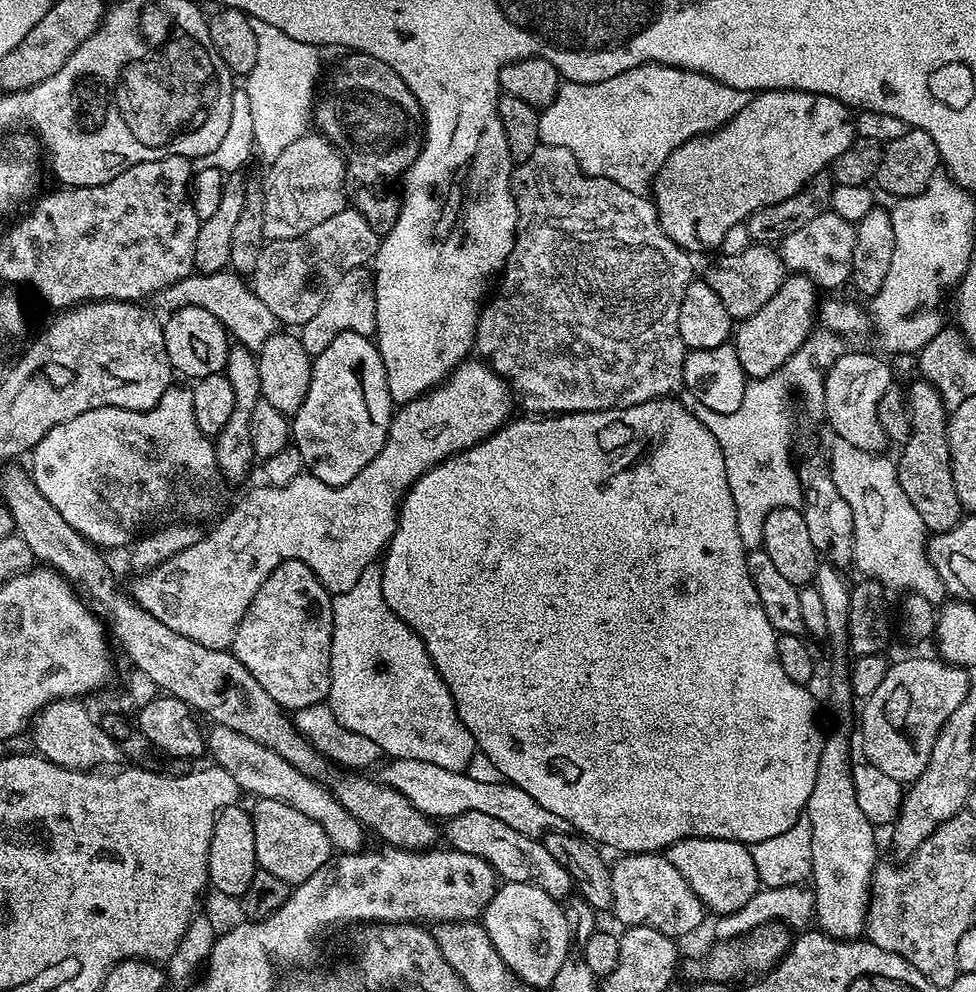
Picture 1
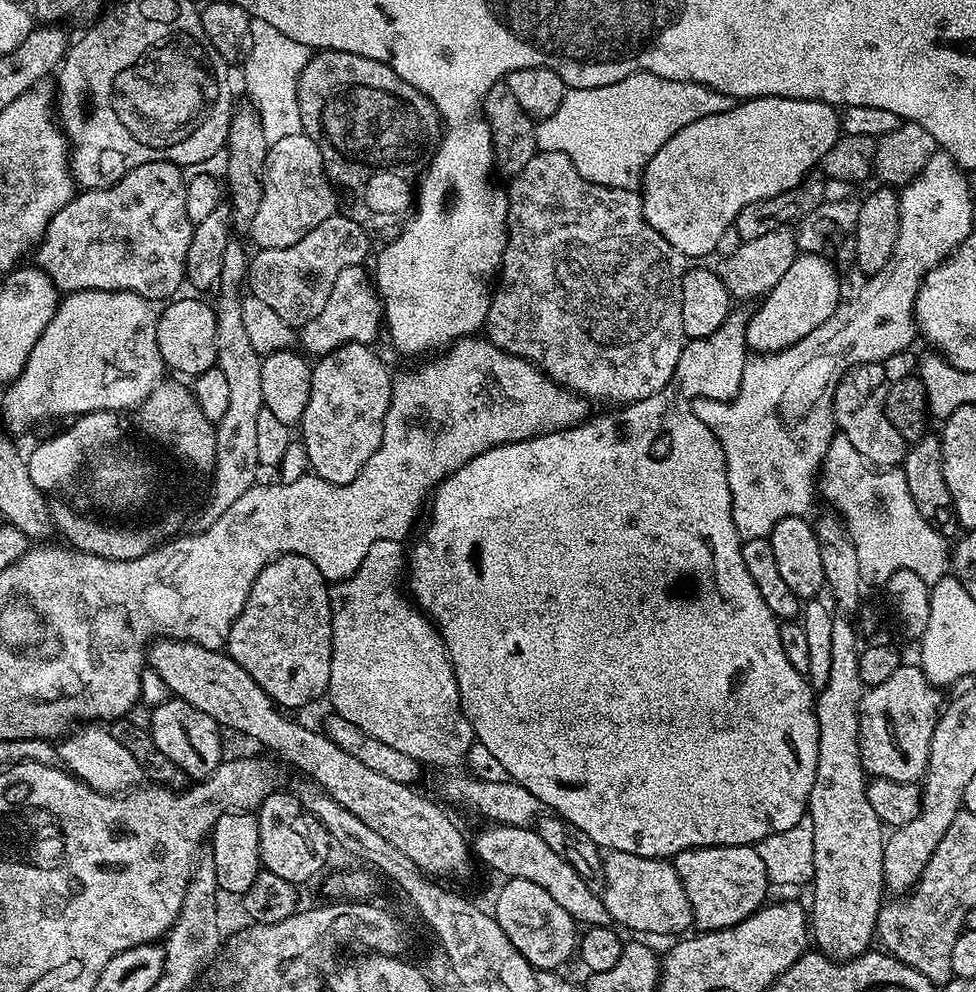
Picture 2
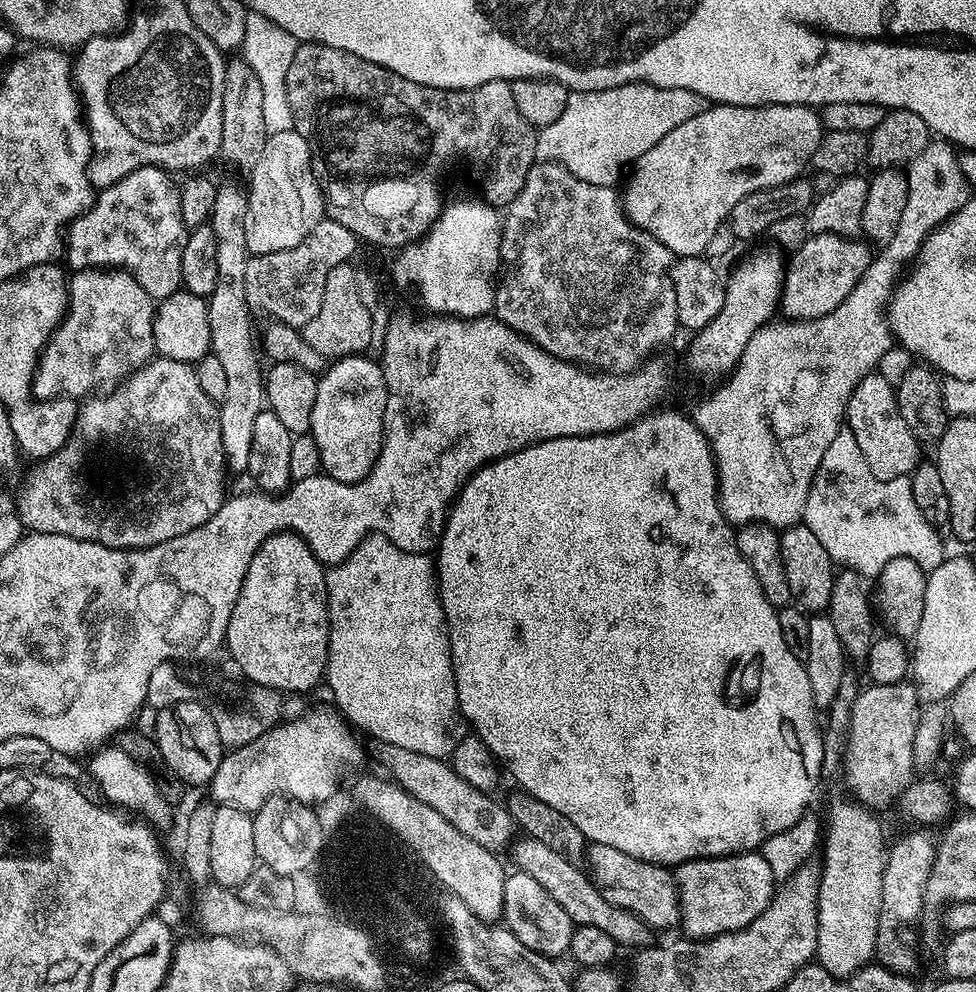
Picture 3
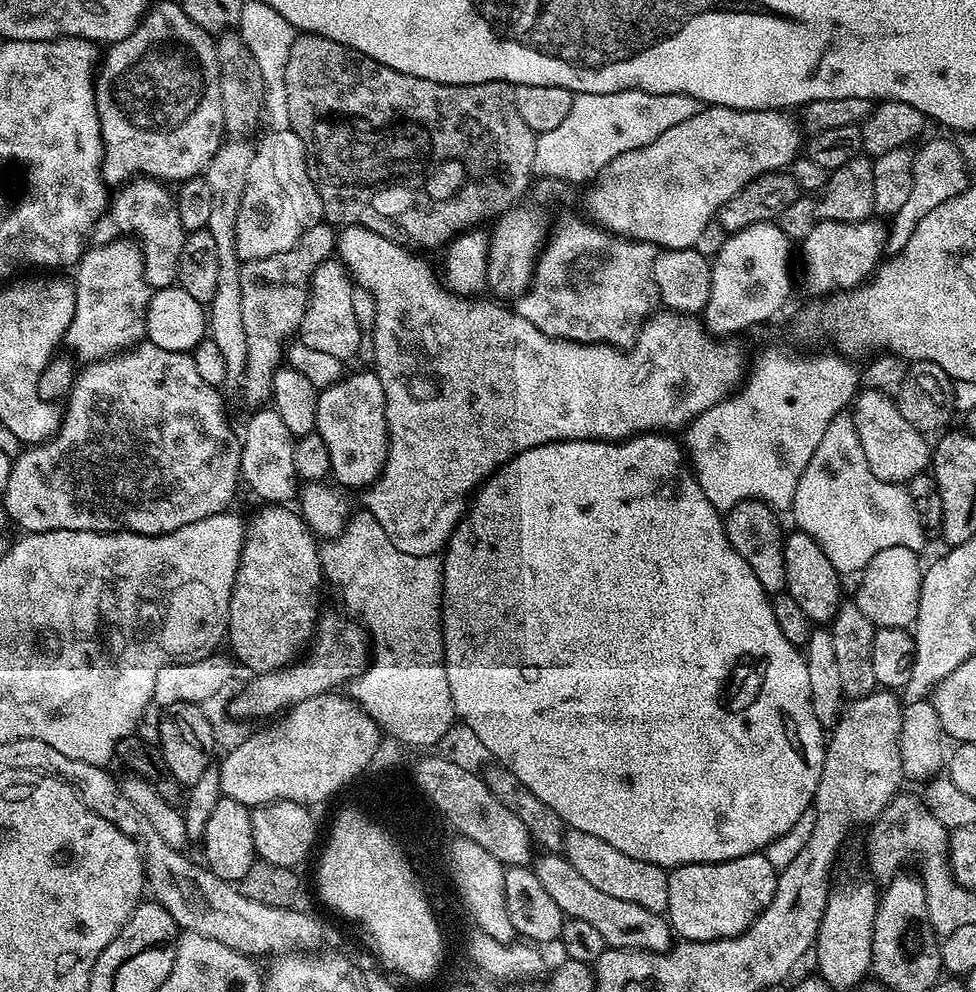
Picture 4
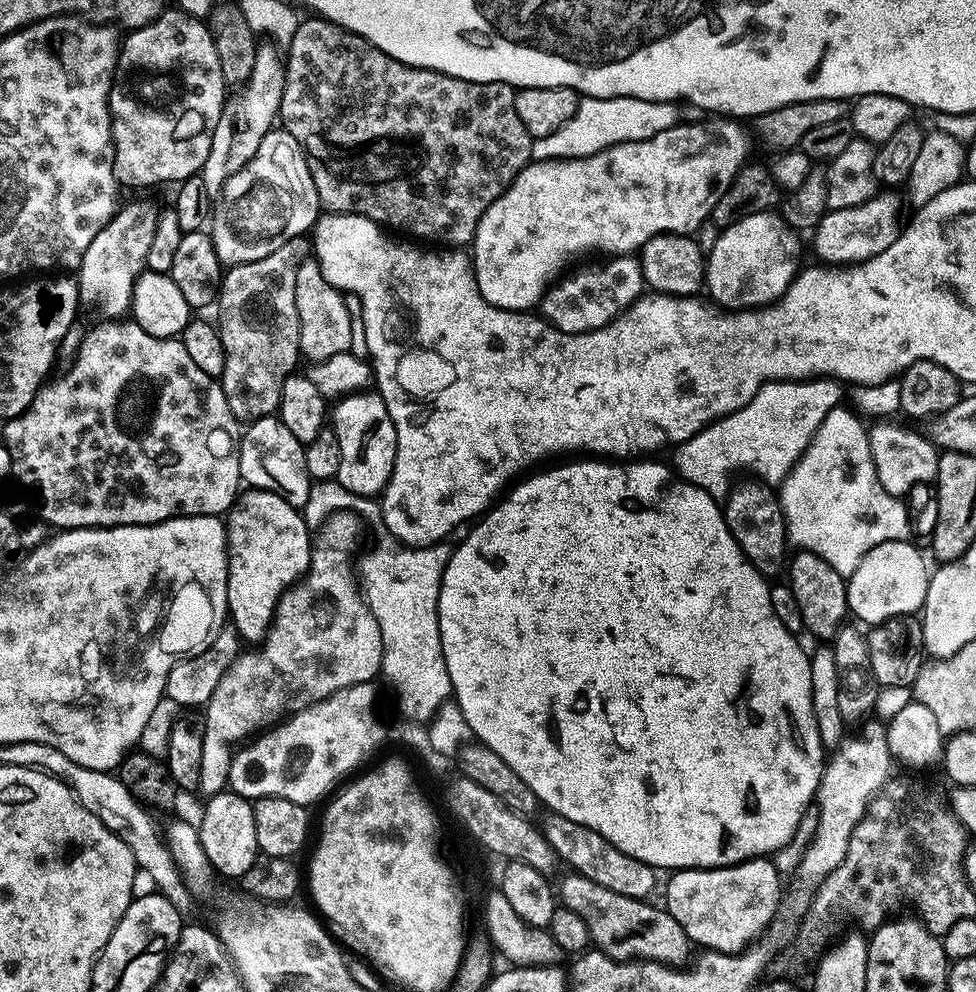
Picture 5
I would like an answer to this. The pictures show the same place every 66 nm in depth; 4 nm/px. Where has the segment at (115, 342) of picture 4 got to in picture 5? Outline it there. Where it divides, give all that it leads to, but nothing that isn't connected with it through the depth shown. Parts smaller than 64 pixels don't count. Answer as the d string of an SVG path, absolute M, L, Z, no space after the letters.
M128 204L117 211L107 226L98 230L98 238L90 242L78 269L80 303L85 309L93 308L104 316L100 318L120 318L123 312L125 315L131 309L132 291L148 263L155 229L155 219L144 217L142 205Z

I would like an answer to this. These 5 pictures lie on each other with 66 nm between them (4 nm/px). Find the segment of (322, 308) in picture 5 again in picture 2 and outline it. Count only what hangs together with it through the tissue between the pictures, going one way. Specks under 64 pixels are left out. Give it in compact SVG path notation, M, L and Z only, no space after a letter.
M355 264L346 266L342 274L338 274L334 290L330 290L330 298L326 298L326 307L299 329L298 344L309 357L319 358L347 344L375 345L379 332L382 332L379 295L370 283L369 273L361 265Z

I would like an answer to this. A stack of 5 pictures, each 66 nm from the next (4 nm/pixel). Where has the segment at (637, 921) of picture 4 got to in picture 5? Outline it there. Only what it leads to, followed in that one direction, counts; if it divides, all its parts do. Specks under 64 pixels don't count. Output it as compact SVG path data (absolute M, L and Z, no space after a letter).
M567 875L560 880L559 903L585 920L591 943L599 951L615 960L656 960L673 966L687 961L688 935L663 907L655 908L647 899L614 894L614 890L606 890L606 886L598 886L585 876Z

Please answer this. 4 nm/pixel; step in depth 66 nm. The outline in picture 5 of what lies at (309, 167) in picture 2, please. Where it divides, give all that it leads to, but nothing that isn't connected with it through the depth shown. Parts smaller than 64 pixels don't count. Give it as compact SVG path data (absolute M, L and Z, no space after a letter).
M276 126L266 134L266 138L262 138L258 154L254 154L254 158L250 158L250 162L246 162L246 166L242 166L238 174L229 178L219 201L218 211L211 221L210 235L221 265L258 262L258 258L274 254L274 250L290 242L290 238L311 233L321 215L322 205L318 198L318 190L314 186L314 178L308 169L308 158L304 155L302 146L290 133L285 132L283 127Z

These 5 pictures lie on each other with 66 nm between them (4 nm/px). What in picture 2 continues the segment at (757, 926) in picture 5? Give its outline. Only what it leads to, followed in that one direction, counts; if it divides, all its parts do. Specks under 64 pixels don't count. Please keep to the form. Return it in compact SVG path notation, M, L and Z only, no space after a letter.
M743 844L725 848L683 848L675 856L674 863L697 929L713 932L732 928L764 907L769 899L766 866L762 866L762 858L758 858L755 847Z

